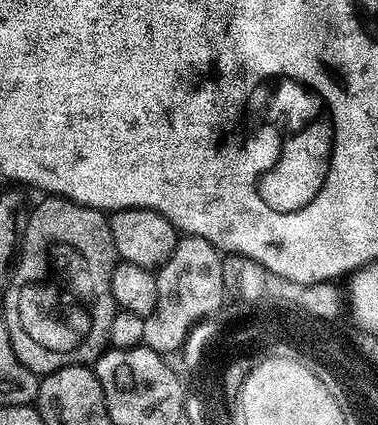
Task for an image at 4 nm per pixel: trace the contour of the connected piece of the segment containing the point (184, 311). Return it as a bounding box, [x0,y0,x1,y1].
[142,235,227,354]

